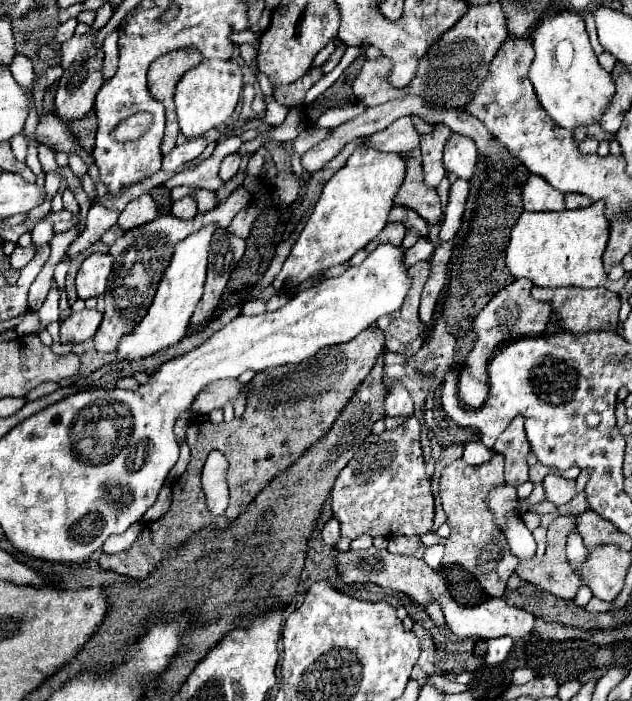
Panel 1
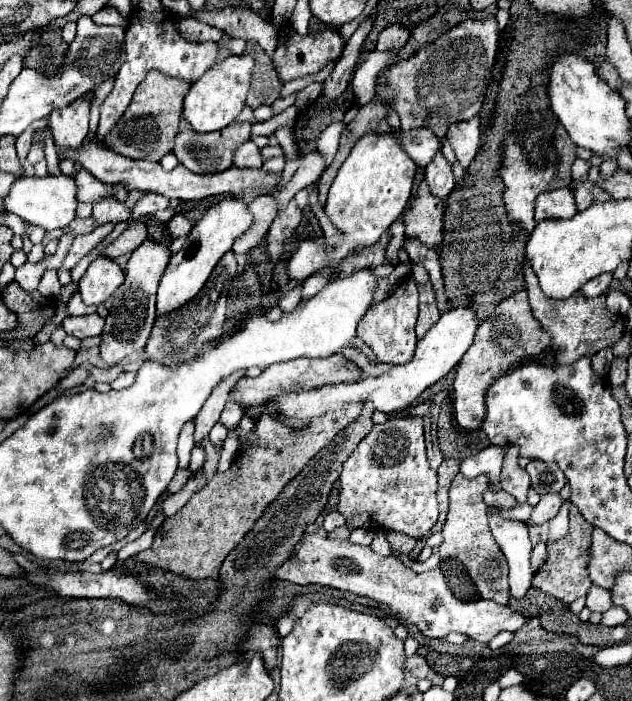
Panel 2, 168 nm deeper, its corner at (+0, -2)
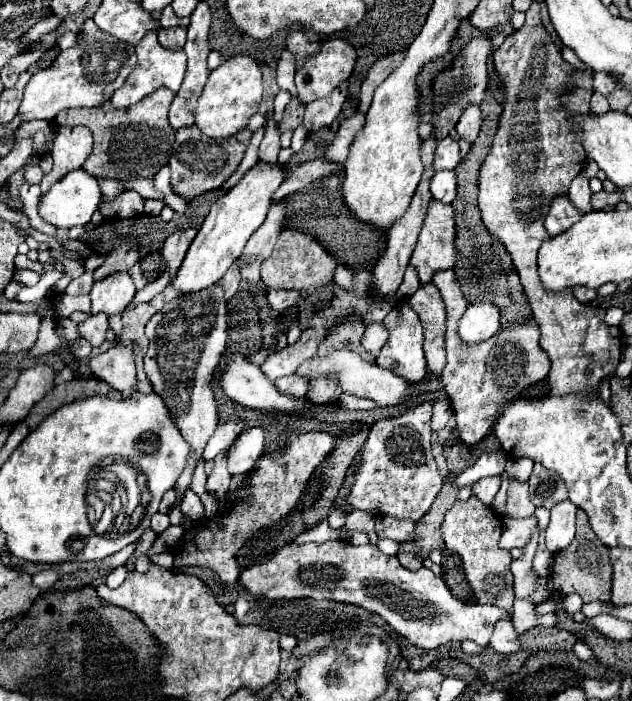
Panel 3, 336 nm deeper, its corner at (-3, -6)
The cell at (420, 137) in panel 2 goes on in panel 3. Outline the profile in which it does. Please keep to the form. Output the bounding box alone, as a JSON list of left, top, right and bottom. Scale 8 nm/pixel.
[434,136,460,170]

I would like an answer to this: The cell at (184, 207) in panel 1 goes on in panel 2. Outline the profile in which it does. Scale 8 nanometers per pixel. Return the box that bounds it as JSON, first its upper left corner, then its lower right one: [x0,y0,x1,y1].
[167,214,193,236]

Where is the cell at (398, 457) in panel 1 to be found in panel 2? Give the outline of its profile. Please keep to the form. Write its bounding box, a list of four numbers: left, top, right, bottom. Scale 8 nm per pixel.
[337,416,439,540]

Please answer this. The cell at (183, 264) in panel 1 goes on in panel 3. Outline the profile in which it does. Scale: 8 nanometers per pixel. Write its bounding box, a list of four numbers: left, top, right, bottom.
[172,162,284,294]

